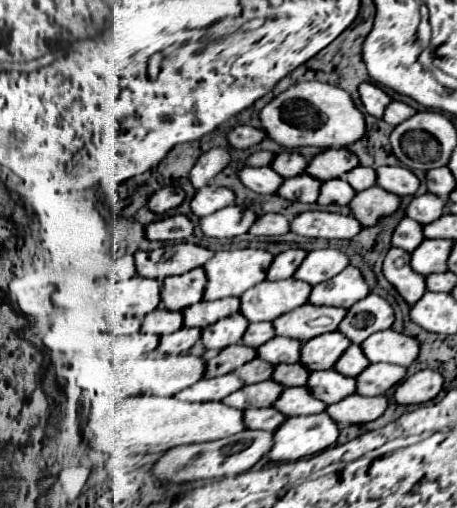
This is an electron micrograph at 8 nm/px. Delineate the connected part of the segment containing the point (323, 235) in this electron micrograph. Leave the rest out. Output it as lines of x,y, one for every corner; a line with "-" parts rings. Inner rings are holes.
304,211
290,221
290,233
312,239
352,239
362,225
352,215
328,211

